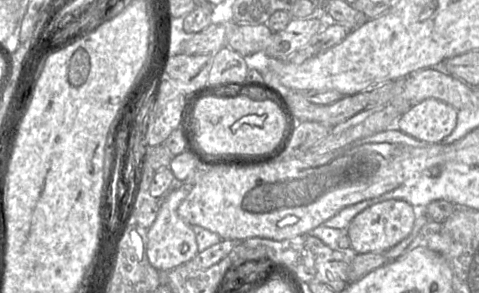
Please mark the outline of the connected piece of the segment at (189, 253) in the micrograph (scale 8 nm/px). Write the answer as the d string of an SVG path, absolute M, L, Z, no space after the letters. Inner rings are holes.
M182 183L160 201L160 208L153 224L147 229L147 257L150 264L159 271L167 273L185 264L199 252L192 226L179 214L178 206L193 188L192 183Z

